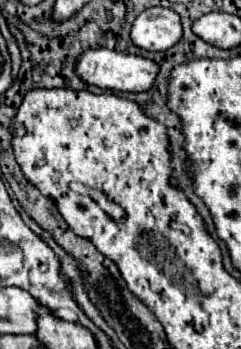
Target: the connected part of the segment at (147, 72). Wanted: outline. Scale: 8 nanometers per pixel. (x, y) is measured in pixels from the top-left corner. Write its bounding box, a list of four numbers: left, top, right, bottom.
[75,48,159,92]

